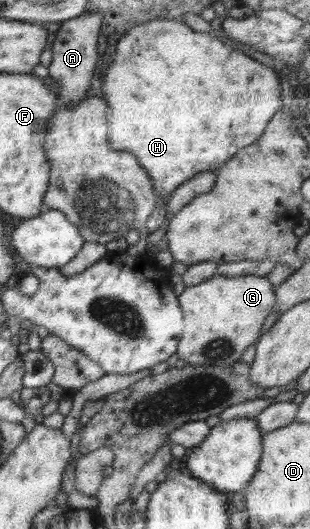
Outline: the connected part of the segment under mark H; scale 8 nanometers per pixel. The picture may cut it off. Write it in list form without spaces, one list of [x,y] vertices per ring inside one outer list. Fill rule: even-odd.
[[[184,20],[133,25],[120,38],[100,88],[102,98],[108,106],[113,106],[108,108],[111,110],[109,142],[113,150],[125,150],[137,156],[160,196],[170,196],[180,184],[200,172],[216,172],[237,150],[253,144],[283,105],[280,80],[274,69],[233,49],[211,33],[191,29]]]

